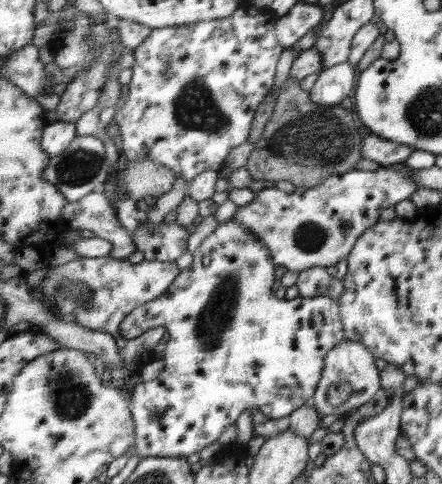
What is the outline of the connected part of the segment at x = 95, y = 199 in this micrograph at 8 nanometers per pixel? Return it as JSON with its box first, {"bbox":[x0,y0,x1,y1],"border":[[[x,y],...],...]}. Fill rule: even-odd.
{"bbox":[64,189,136,260],"border":[[[104,189],[65,204],[64,216],[71,229],[89,230],[96,237],[113,244],[113,251],[109,252],[112,258],[125,260],[136,251],[133,236],[121,227],[122,223]]]}

